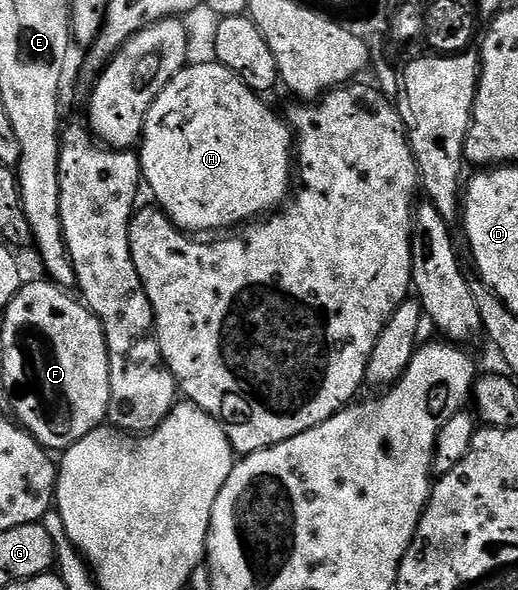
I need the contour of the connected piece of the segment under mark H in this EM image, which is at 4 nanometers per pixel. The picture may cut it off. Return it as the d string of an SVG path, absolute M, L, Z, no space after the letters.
M206 63L204 66L187 65L164 87L161 95L157 95L153 107L149 107L143 124L141 144L137 149L139 166L143 172L142 180L146 188L147 185L151 188L151 193L155 196L154 204L183 232L192 235L211 235L216 231L231 231L278 210L288 200L293 189L293 134L286 120L280 114L278 117L263 101L266 100L260 94L254 93L240 77L233 75L233 71L218 63Z

